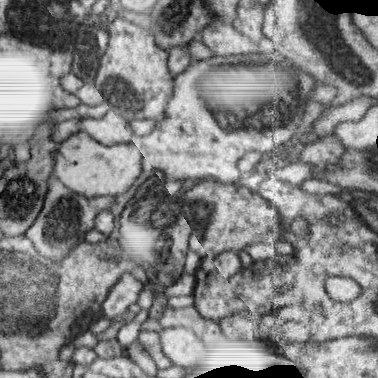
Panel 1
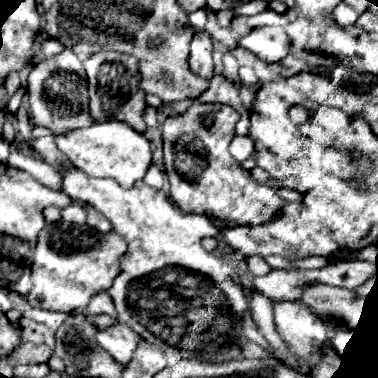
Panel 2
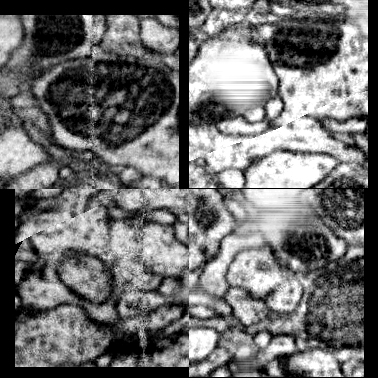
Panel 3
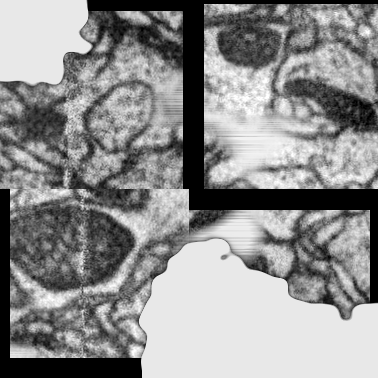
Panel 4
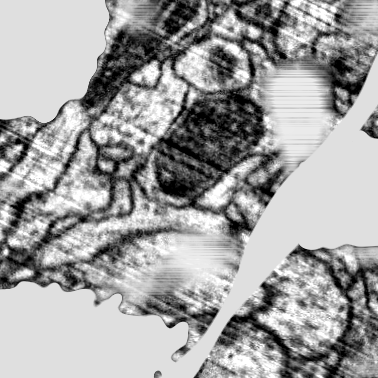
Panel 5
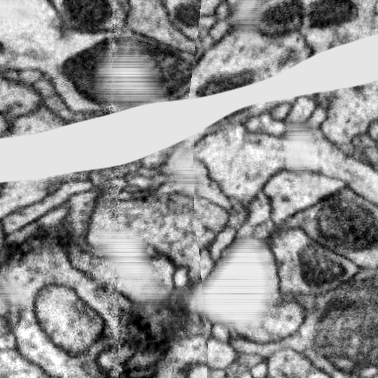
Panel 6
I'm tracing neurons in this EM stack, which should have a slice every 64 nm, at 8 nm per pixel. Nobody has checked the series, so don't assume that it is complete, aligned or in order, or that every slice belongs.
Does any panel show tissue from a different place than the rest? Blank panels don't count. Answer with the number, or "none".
5

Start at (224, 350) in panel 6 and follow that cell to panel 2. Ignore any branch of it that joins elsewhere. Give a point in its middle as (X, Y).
(271, 42)

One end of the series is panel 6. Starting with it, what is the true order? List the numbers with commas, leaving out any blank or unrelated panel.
6, 4, 3, 2, 1

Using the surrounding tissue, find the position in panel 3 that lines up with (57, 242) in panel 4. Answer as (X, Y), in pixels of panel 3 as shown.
(117, 94)

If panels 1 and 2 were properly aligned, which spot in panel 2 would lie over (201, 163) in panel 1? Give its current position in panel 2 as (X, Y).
(172, 224)

